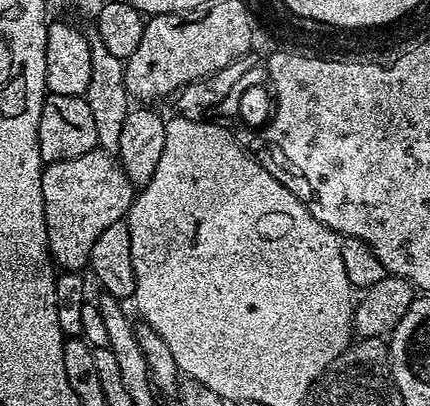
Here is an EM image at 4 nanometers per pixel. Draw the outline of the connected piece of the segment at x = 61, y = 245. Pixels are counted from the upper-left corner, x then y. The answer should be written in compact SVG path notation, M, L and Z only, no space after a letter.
M96 148L72 160L49 163L42 172L44 216L50 256L63 271L81 271L90 261L92 244L108 224L123 221L130 213L136 188L107 151Z

